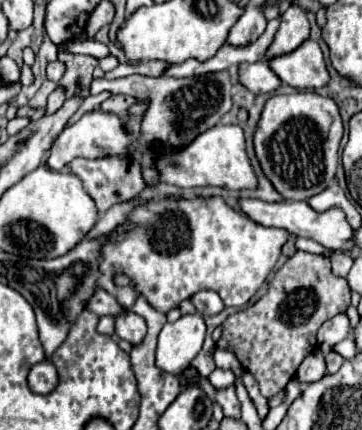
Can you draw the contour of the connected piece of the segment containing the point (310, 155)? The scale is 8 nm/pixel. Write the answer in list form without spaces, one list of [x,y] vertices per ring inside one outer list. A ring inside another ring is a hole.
[[[315,92],[271,96],[255,132],[255,152],[265,174],[285,200],[307,200],[333,182],[341,138],[343,122],[335,100]]]

